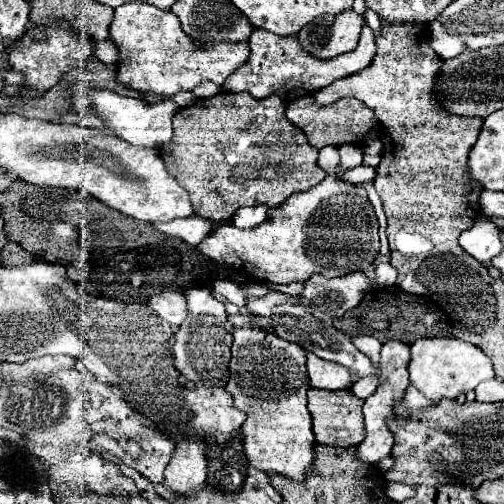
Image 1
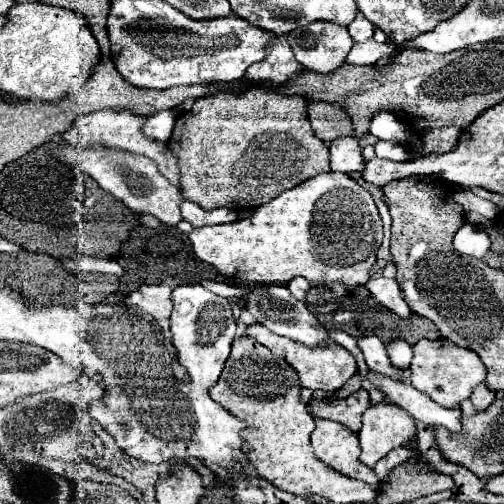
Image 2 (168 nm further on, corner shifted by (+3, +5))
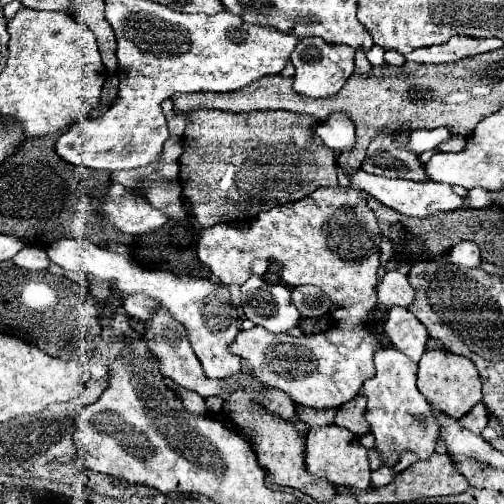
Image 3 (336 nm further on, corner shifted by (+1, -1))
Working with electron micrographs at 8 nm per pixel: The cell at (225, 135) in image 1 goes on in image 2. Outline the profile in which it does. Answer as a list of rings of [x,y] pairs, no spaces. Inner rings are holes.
[[[248,87],[244,93],[216,93],[200,97],[194,107],[176,119],[168,149],[178,157],[180,189],[184,199],[198,203],[202,209],[256,209],[282,191],[302,181],[330,171],[328,147],[312,133],[306,117],[304,97],[288,97],[268,87]]]

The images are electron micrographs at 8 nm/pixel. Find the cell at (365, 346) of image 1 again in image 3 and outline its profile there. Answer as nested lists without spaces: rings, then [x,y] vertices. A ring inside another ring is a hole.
[[[392,347],[378,349],[374,363],[376,375],[364,383],[362,393],[368,399],[366,421],[370,423],[370,433],[376,439],[376,451],[384,459],[394,457],[394,461],[398,461],[402,453],[416,453],[420,461],[426,461],[440,443],[440,429],[434,419],[432,405],[416,387],[418,363]]]

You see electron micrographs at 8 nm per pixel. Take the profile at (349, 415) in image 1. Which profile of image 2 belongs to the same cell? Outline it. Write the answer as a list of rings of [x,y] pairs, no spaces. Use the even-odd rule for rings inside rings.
[[[358,389],[356,393],[352,393],[346,399],[340,401],[324,401],[324,399],[312,399],[308,403],[310,407],[310,415],[314,419],[330,419],[336,423],[342,423],[344,427],[348,427],[352,433],[358,433],[362,427],[362,413],[364,409],[368,409],[370,405],[370,397],[366,389]]]

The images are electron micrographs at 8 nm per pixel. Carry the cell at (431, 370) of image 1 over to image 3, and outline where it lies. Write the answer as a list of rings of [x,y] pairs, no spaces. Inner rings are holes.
[[[426,351],[420,359],[420,369],[418,369],[418,389],[420,393],[432,403],[434,409],[440,413],[460,419],[464,417],[476,403],[482,401],[480,393],[480,377],[478,371],[474,369],[472,361],[460,355],[454,355],[450,351]]]

